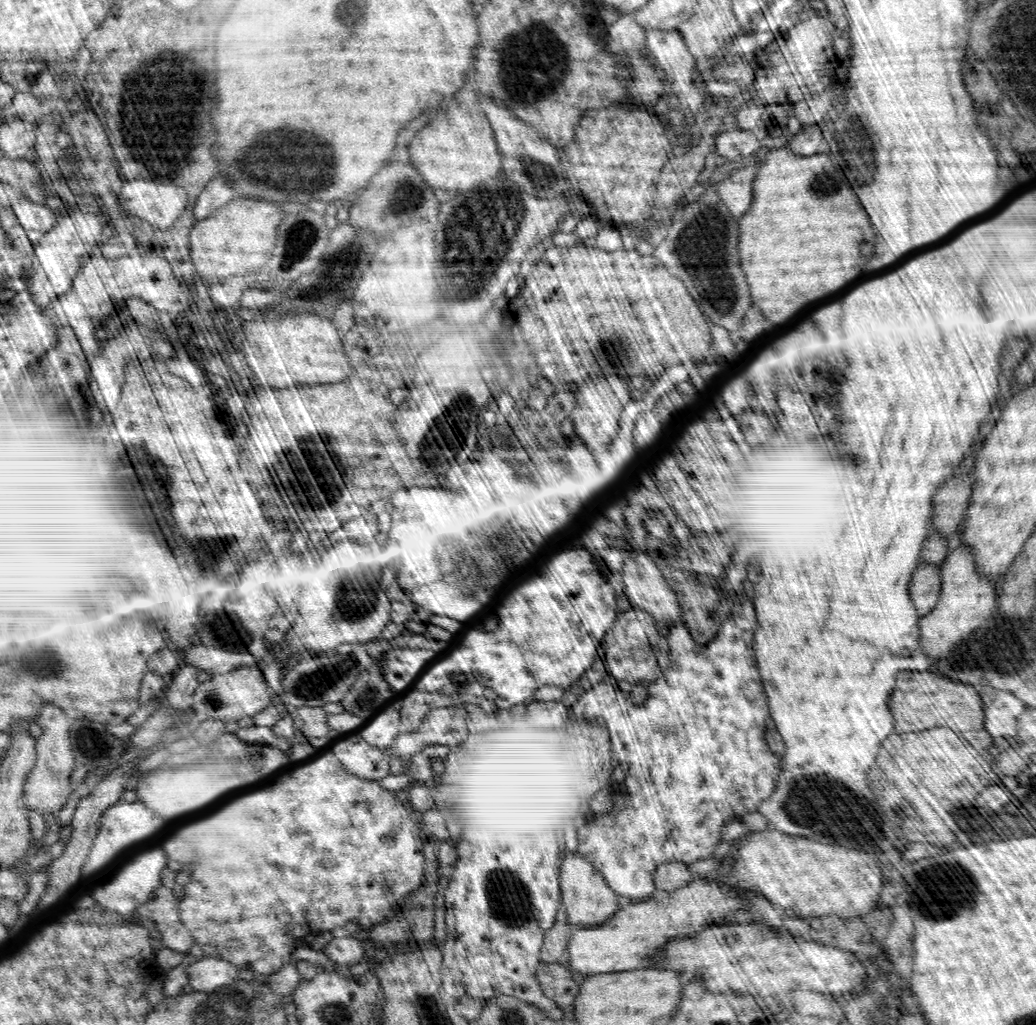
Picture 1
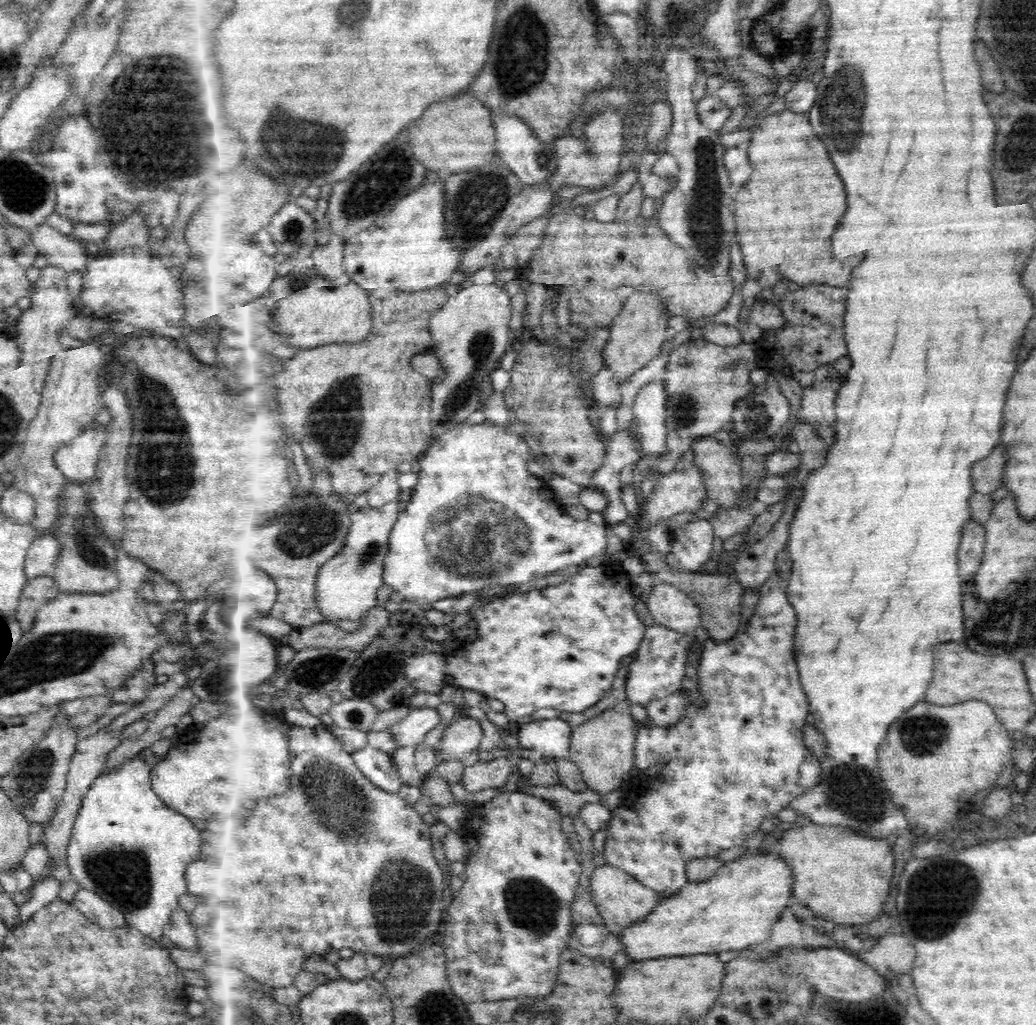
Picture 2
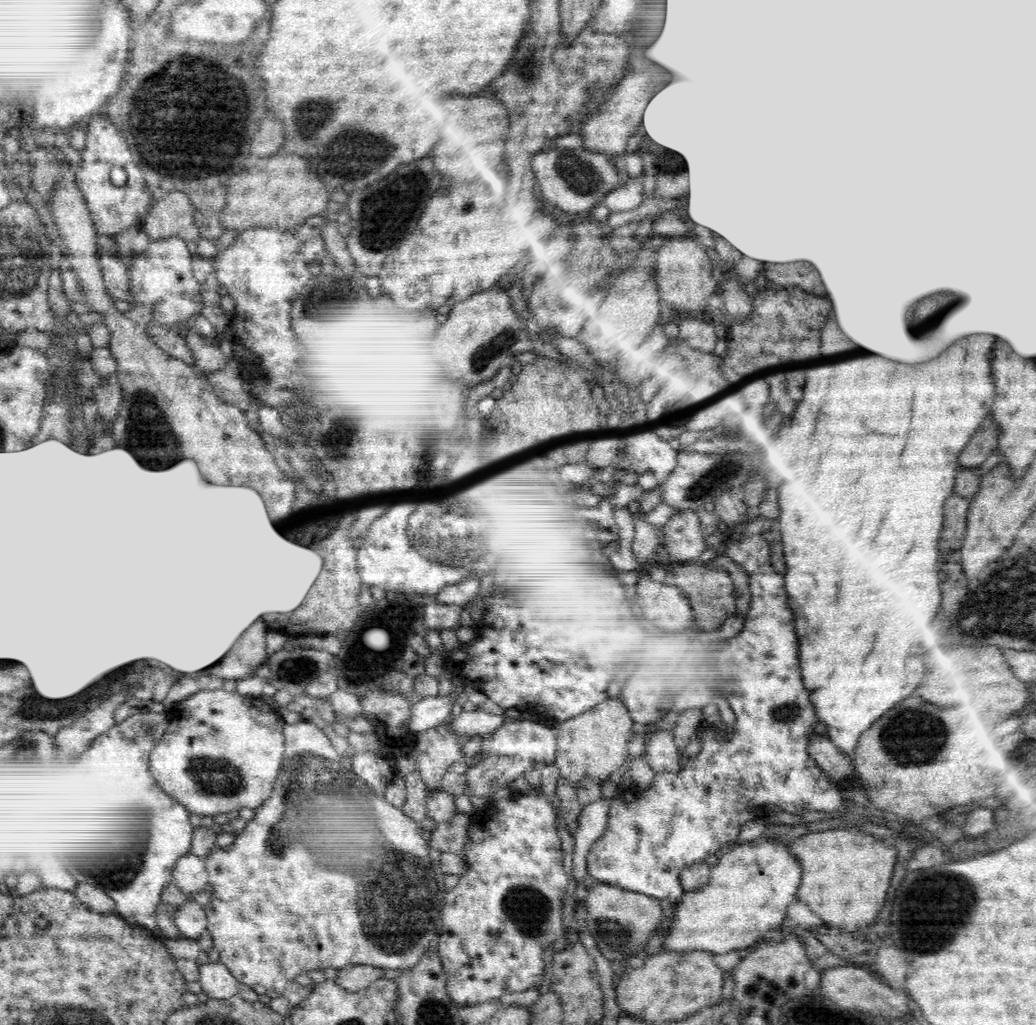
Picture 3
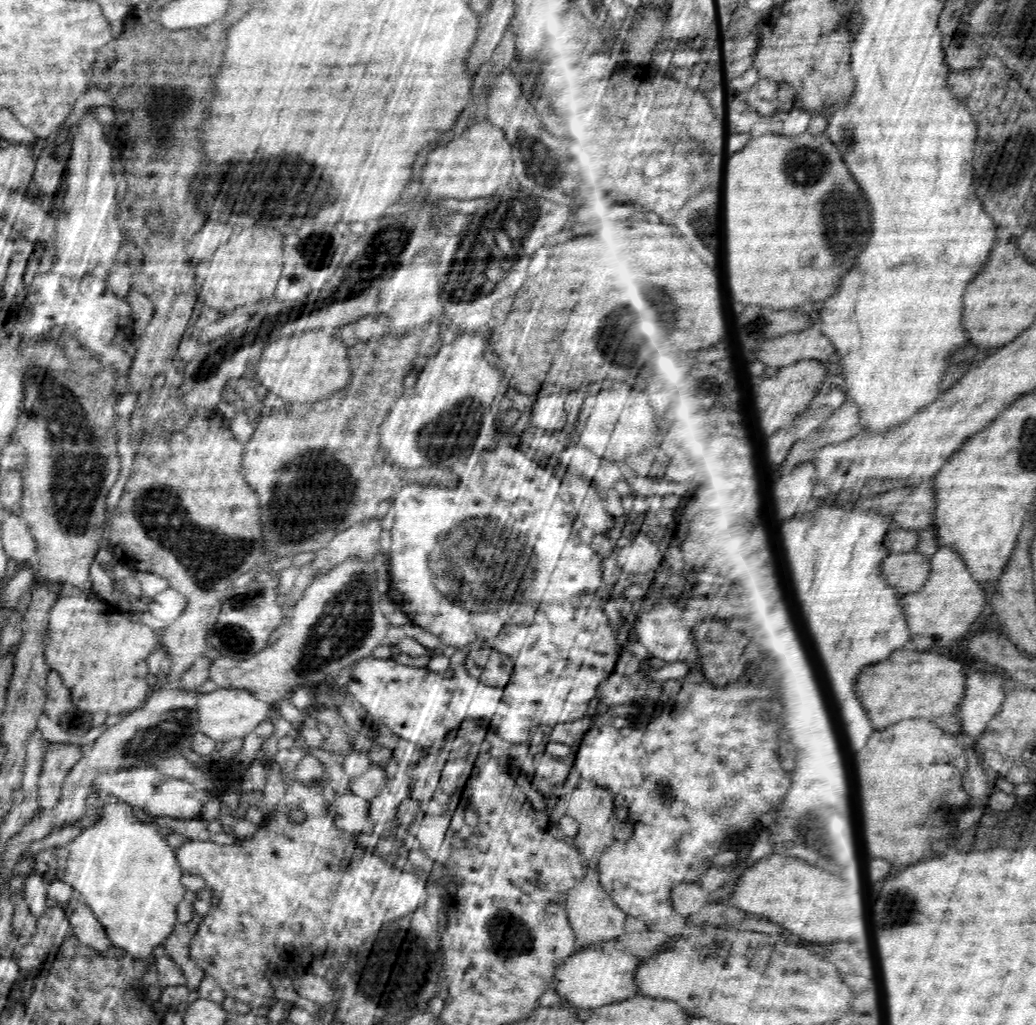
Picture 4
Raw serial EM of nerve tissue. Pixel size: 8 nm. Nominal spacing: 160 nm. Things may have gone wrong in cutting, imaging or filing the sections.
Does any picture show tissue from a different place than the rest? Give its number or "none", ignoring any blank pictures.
none

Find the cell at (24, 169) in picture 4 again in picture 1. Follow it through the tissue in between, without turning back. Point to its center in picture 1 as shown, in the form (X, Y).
(17, 137)

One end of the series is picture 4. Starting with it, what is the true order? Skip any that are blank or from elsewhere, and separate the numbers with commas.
4, 1, 2, 3

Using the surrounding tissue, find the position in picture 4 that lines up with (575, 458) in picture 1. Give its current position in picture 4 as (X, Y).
(590, 439)

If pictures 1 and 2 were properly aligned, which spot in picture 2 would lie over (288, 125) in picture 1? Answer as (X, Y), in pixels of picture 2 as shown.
(281, 128)

